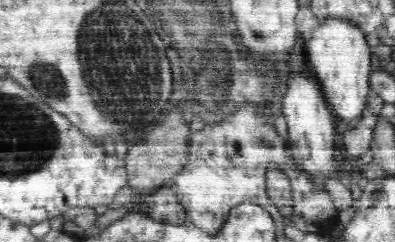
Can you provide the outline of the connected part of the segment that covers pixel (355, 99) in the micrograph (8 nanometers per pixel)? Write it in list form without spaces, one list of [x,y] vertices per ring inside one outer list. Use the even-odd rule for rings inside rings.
[[[326,17],[313,29],[309,43],[302,45],[309,64],[325,91],[339,127],[359,122],[367,111],[368,91],[371,89],[372,52],[361,25],[343,17]]]

